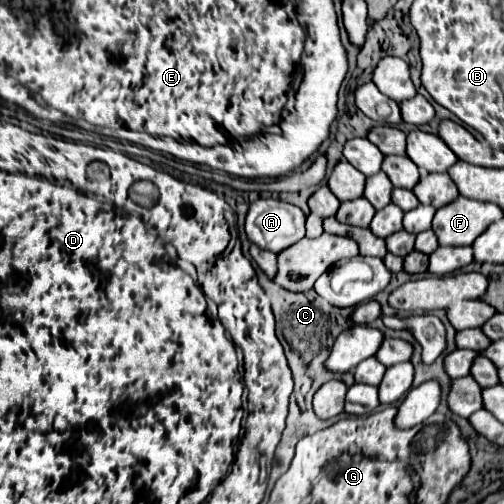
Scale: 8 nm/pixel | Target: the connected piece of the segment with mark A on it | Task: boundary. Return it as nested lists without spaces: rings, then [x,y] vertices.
[[[258,199],[246,215],[246,235],[252,243],[274,253],[304,237],[306,215],[300,207],[280,199]]]

